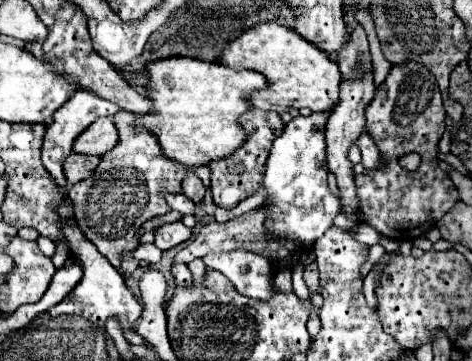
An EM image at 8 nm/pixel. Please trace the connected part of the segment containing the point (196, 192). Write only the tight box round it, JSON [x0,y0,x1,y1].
[181,170,205,202]

